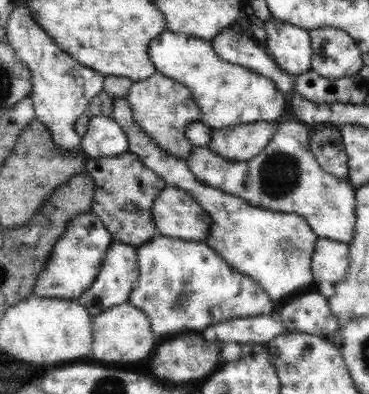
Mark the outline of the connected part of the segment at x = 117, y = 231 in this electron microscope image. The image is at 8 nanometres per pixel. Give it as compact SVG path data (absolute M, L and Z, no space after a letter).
M129 151L112 157L88 158L85 173L92 177L96 185L91 213L100 218L114 242L137 247L153 239L159 231L152 217L152 206L166 186L155 171L146 167L138 156Z

